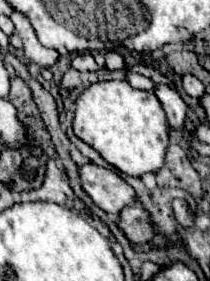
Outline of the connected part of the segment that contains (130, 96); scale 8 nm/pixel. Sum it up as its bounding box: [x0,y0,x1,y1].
[73,81,169,177]

